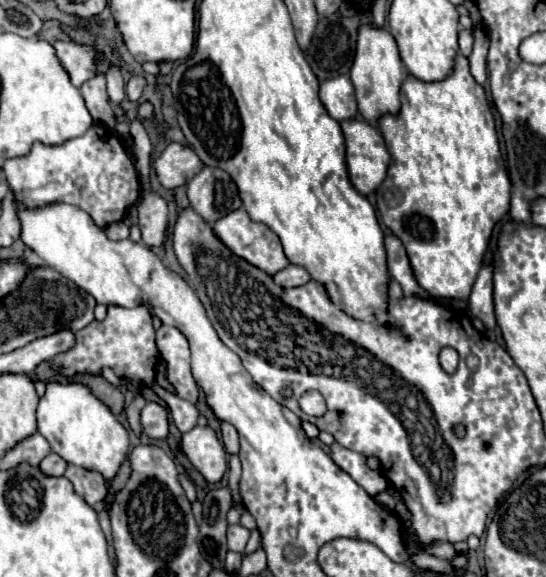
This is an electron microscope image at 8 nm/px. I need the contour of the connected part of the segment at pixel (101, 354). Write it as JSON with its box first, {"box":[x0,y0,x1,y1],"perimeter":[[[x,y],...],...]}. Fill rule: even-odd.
{"box":[50,306,158,386],"perimeter":[[[108,306],[108,316],[103,321],[92,321],[74,336],[76,344],[68,352],[62,352],[60,356],[54,356],[50,360],[50,366],[58,374],[74,378],[76,374],[102,374],[102,368],[112,368],[118,378],[136,380],[144,386],[154,384],[158,348],[154,342],[152,316],[146,306],[138,308]]]}

